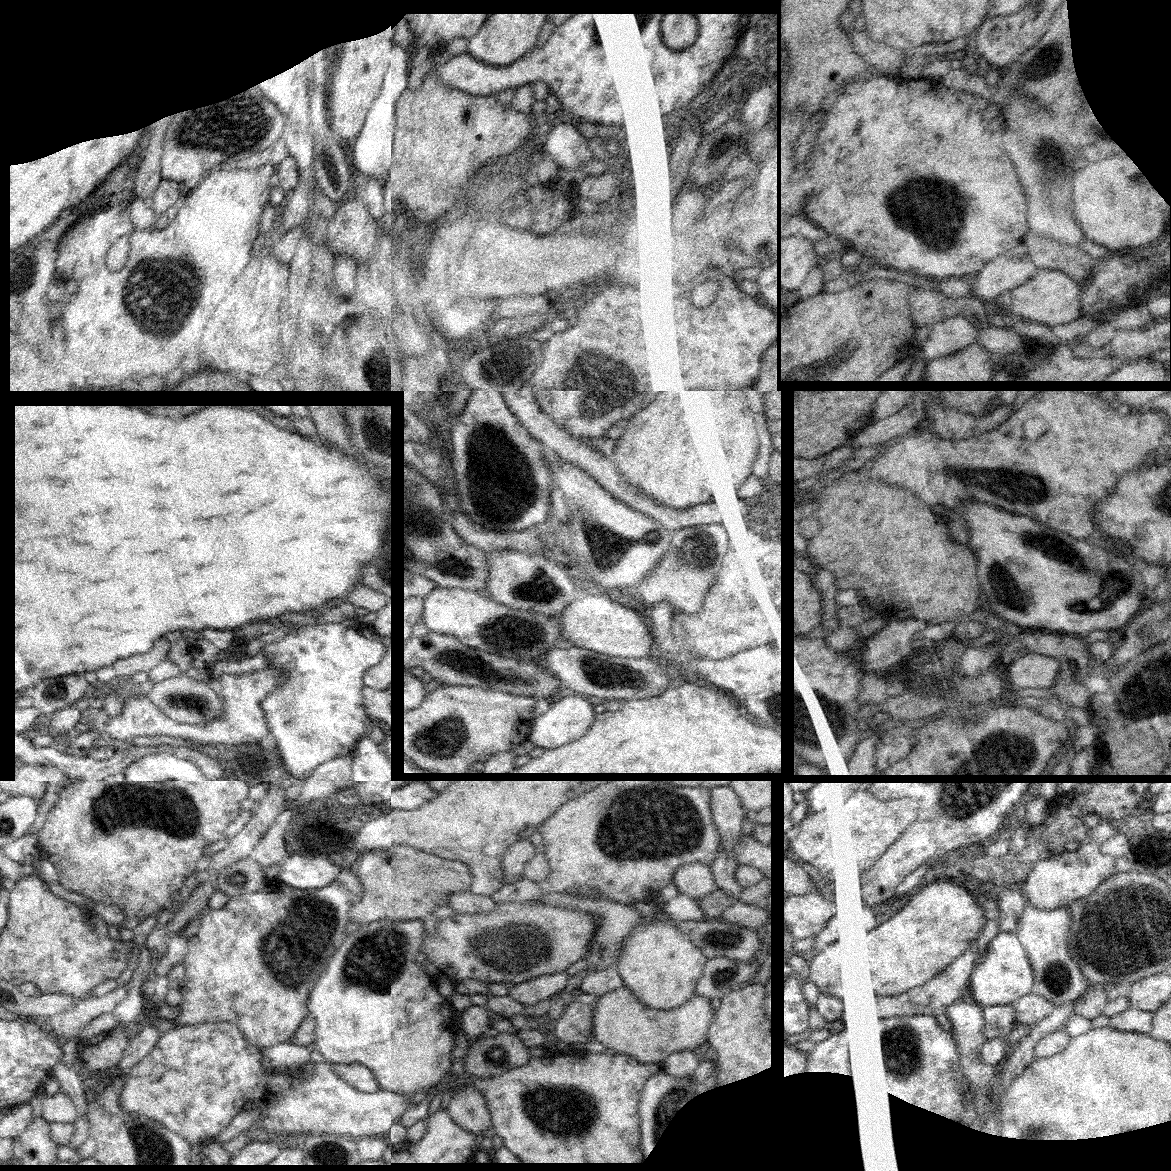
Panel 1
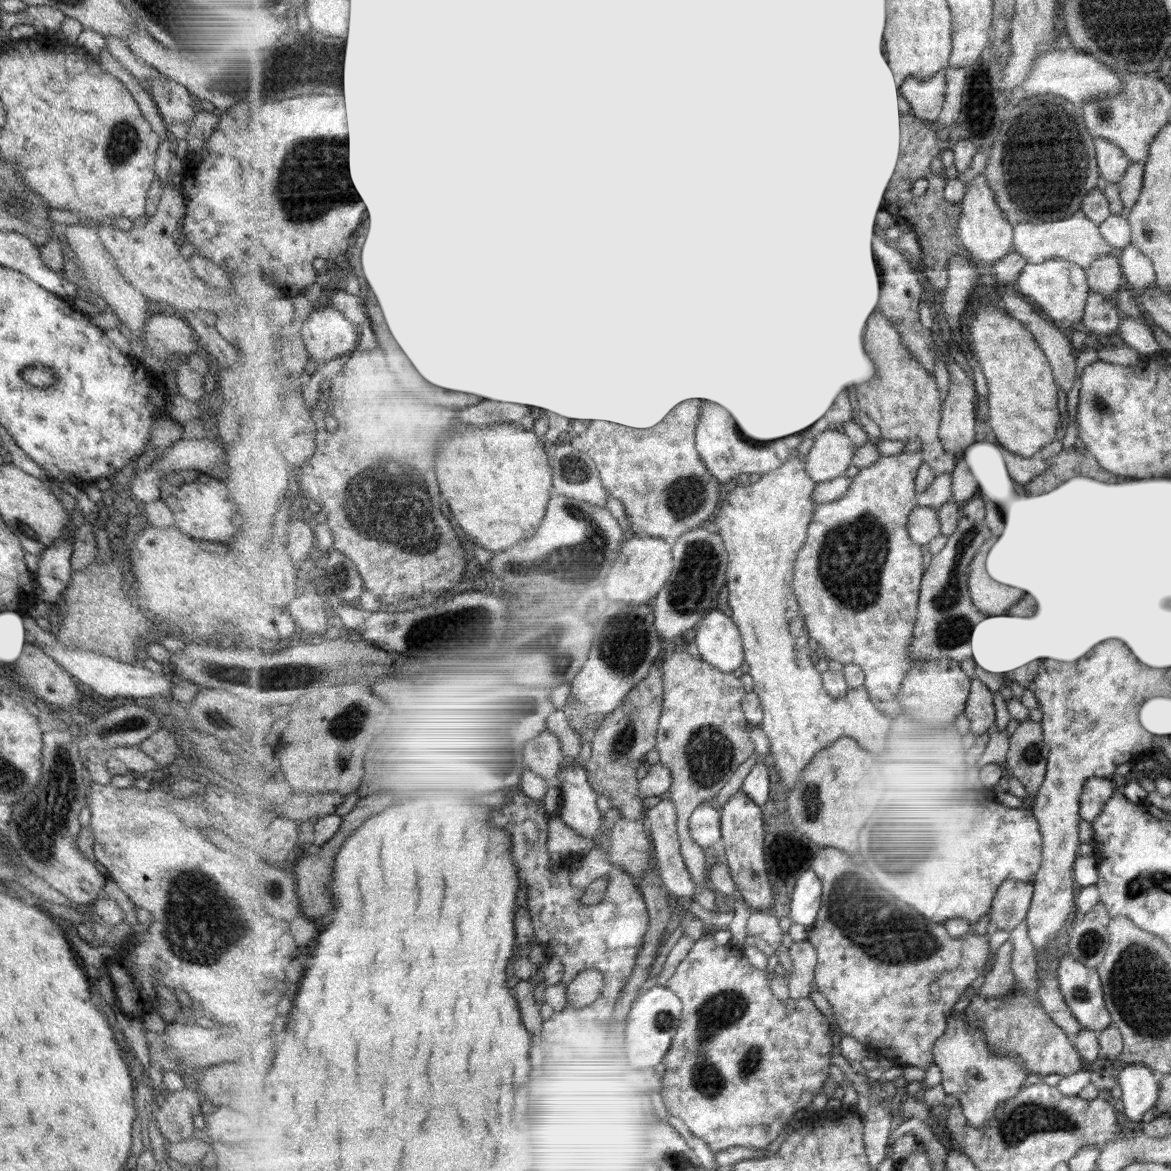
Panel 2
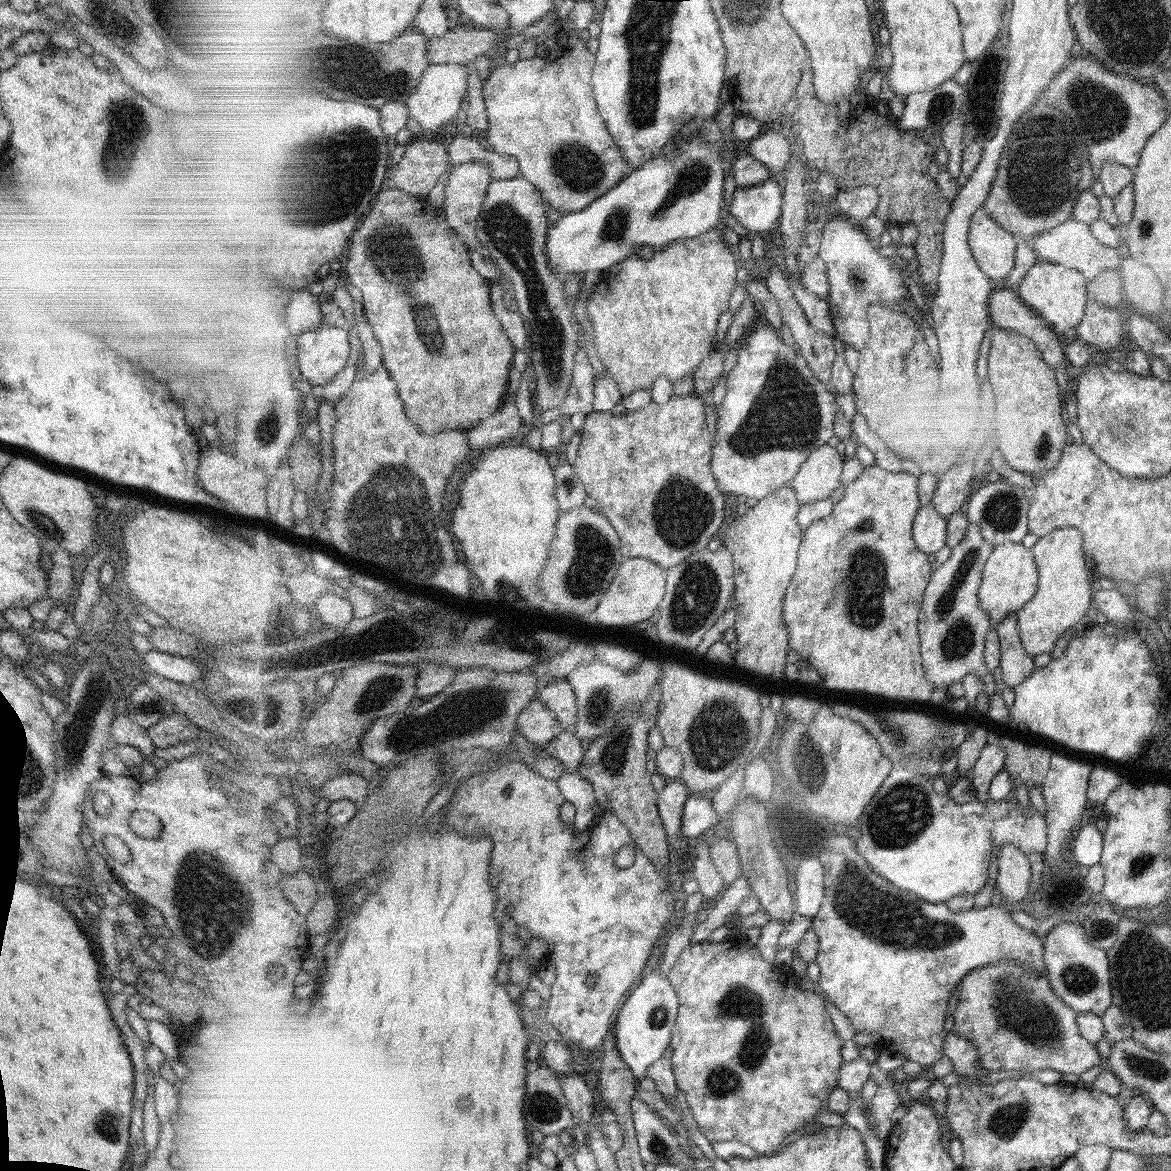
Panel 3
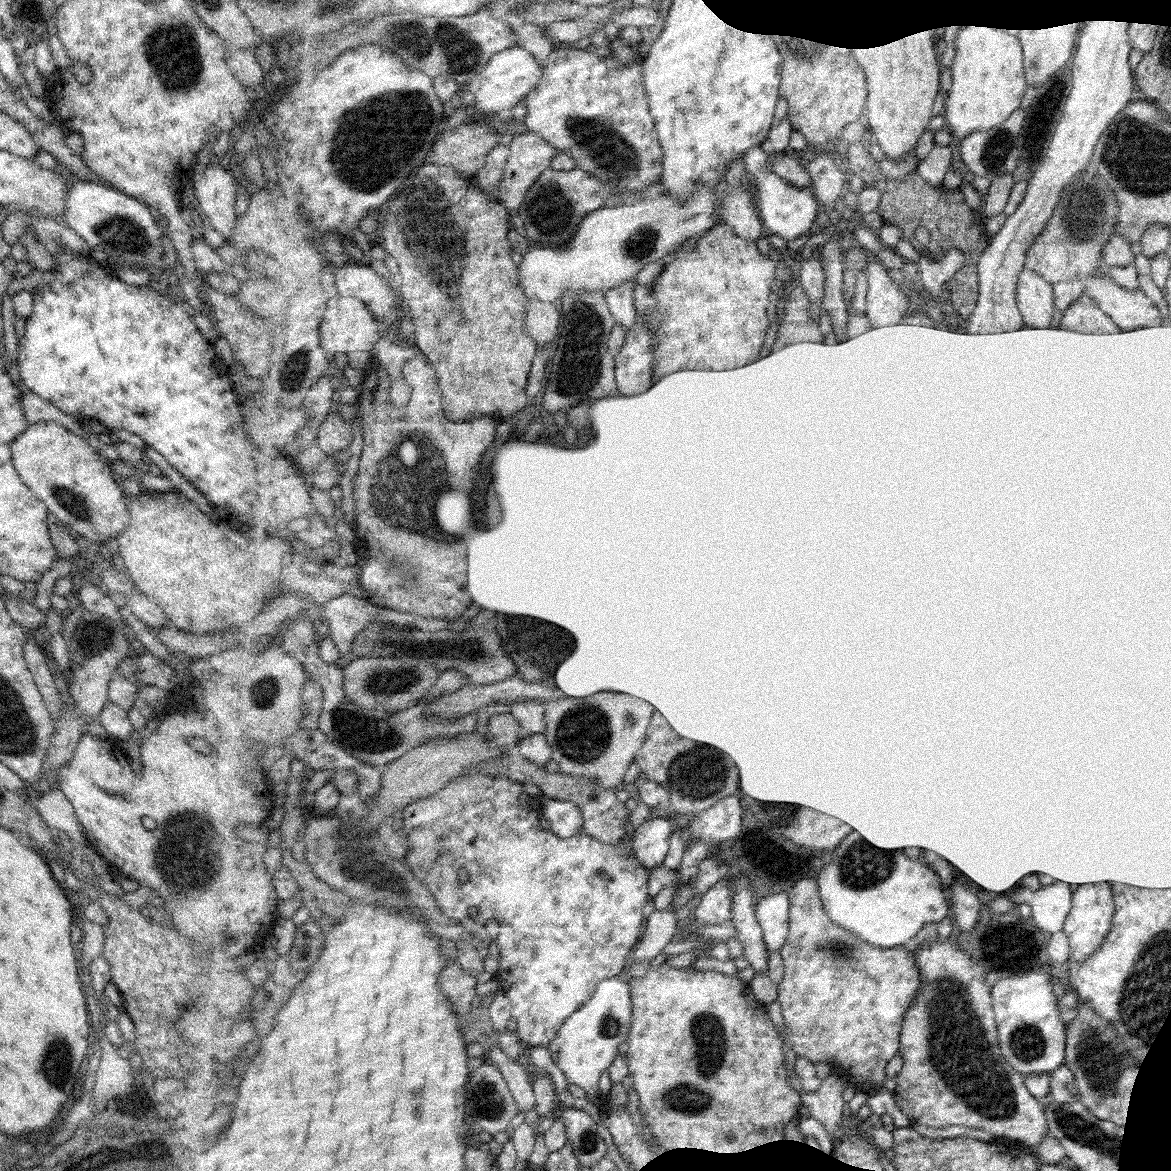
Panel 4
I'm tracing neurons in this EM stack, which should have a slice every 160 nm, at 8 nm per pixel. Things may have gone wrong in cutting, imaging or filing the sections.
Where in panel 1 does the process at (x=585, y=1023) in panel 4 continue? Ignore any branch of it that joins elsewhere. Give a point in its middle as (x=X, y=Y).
(x=163, y=777)

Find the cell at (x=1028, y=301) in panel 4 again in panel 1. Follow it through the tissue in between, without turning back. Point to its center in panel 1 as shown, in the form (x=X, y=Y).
(x=1053, y=885)

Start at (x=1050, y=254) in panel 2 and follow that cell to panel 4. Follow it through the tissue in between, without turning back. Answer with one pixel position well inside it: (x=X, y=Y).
(x=1129, y=309)

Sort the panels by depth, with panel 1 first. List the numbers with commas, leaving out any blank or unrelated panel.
1, 2, 3, 4

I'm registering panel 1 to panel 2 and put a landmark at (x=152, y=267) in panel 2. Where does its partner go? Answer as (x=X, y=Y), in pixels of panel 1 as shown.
(x=811, y=77)

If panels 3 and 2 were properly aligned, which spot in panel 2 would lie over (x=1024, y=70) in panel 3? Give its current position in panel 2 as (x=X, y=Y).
(x=1025, y=67)

